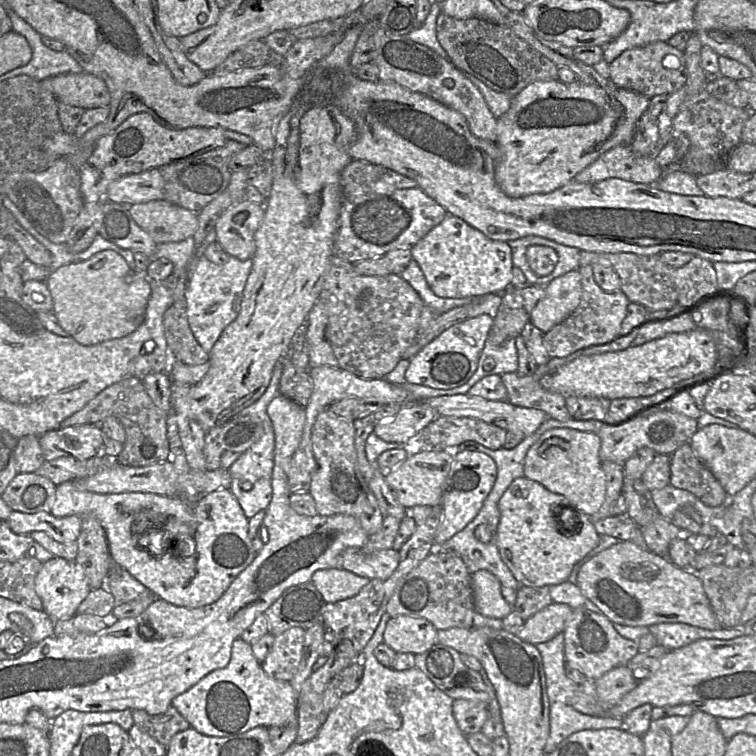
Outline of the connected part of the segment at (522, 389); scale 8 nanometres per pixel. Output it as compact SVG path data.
M583 349L576 350L567 356L552 357L547 364L538 365L535 372L527 376L517 372L502 374L501 379L507 390L507 401L516 406L542 410L550 418L558 421L572 419L566 408L566 398L560 393L551 392L542 387L540 379L543 375L555 372L562 365L580 356L584 356Z

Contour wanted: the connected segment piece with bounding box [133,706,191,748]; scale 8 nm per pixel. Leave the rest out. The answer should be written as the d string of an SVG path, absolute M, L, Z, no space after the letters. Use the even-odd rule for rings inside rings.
M172 706L162 714L133 710L133 720L144 732L166 748L175 734L191 727L190 723Z

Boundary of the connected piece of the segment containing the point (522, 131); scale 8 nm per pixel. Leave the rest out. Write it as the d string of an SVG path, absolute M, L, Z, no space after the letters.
M535 80L513 97L509 110L497 118L499 159L495 181L511 198L552 192L570 182L579 172L613 147L631 146L636 124L647 112L650 98L638 92L618 88L612 98L600 88L581 82L565 84L559 80Z

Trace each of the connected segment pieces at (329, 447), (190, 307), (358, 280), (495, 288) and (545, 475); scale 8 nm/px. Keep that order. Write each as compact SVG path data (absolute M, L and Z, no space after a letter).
M328 408L318 414L311 432L312 451L317 469L312 475L309 493L315 500L318 515L354 516L366 533L371 536L380 530L385 515L357 467L355 433L356 427L353 421L335 415Z
M193 237L180 242L158 244L157 250L149 261L166 258L174 265L174 270L188 271L184 305L190 329L200 346L210 354L223 330L237 317L243 296L243 290L252 268L252 259L240 260L229 256L223 265L209 261L205 255L196 256L197 246Z
M333 254L320 291L329 322L329 340L340 368L364 379L380 379L401 359L402 352L417 334L424 302L401 275L366 276L355 271L354 264Z
M449 213L412 246L411 254L427 284L439 297L478 297L503 293L512 286L512 250L508 242L490 239L462 218Z
M552 428L529 448L524 459L524 477L569 500L571 510L586 515L599 511L605 501L606 477L599 457L600 438L594 432Z

